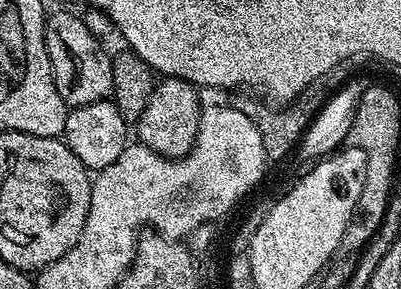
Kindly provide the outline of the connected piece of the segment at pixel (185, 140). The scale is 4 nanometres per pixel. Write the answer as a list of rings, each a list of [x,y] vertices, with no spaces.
[[[162,78],[153,88],[151,101],[147,101],[147,109],[143,109],[143,117],[135,124],[136,138],[168,159],[188,155],[201,134],[201,95],[202,92],[187,81]]]

